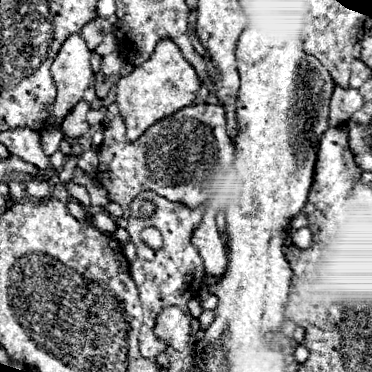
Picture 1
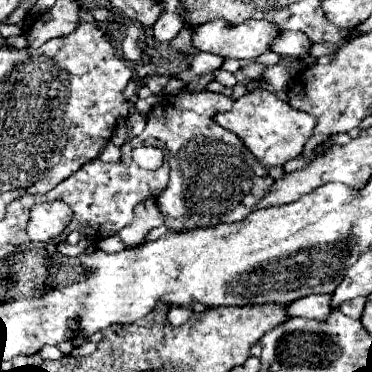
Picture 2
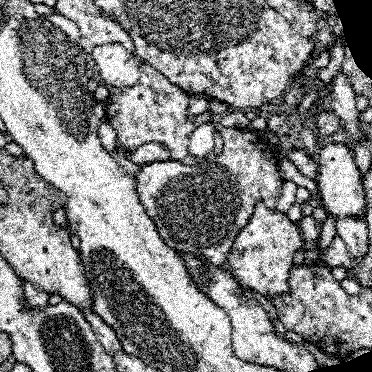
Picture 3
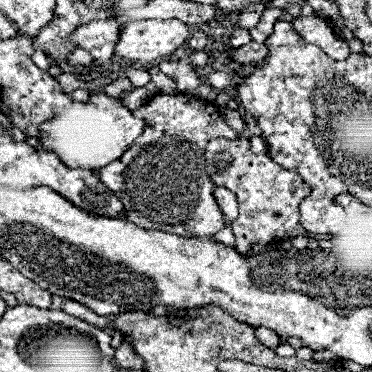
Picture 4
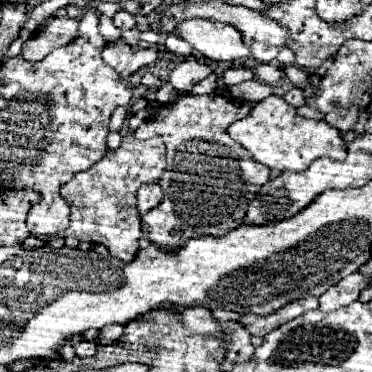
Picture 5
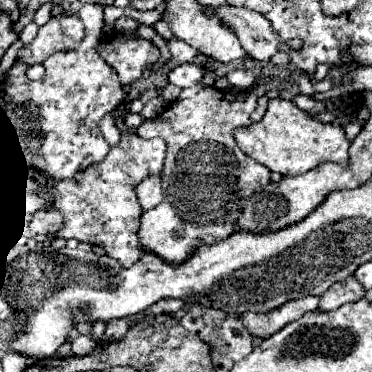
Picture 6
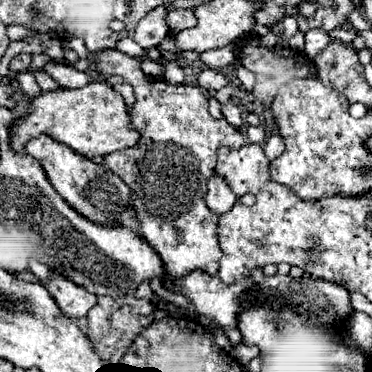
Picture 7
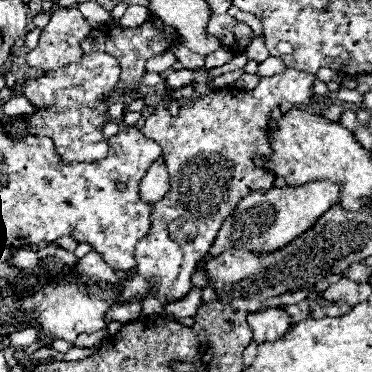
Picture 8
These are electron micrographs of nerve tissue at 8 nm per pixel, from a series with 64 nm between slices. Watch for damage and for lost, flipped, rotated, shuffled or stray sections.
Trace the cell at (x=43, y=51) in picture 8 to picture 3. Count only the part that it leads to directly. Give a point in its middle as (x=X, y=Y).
(x=299, y=15)

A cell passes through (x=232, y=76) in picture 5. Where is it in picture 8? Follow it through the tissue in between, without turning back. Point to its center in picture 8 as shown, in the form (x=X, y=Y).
(x=248, y=82)

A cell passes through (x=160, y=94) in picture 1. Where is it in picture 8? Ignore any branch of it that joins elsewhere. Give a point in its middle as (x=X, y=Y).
(x=307, y=148)

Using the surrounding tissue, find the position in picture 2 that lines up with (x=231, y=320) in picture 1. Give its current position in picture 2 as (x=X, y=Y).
(x=76, y=275)

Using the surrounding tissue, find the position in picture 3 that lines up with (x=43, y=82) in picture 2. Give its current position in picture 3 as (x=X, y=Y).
(x=243, y=19)

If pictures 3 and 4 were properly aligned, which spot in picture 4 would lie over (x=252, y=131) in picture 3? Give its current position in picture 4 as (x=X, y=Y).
(x=218, y=107)

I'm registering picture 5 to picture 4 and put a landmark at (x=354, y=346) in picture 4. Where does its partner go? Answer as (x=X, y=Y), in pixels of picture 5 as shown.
(x=17, y=346)

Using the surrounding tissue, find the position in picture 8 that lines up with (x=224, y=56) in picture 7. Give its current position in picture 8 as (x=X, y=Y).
(x=178, y=50)

